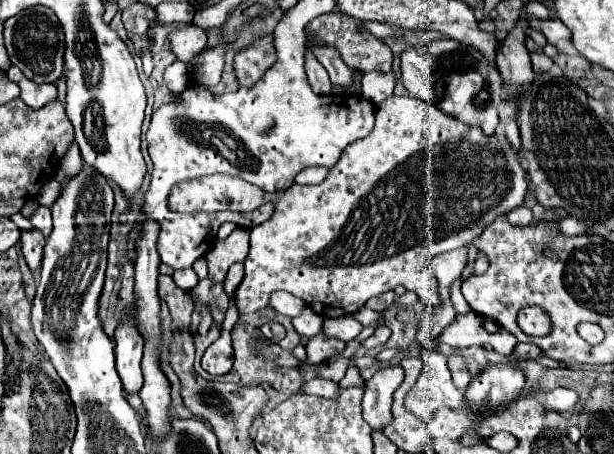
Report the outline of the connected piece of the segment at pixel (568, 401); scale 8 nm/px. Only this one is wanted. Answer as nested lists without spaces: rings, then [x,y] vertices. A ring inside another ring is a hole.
[[[557,387],[549,393],[545,393],[545,409],[557,409],[559,413],[571,411],[577,401],[579,401],[577,393],[571,389],[565,389],[565,387]]]

